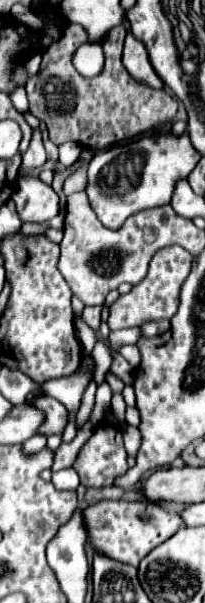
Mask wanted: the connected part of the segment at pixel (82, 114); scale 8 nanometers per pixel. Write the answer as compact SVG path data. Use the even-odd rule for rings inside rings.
M79 24L66 26L61 39L43 51L43 63L37 77L33 75L25 85L29 97L29 111L41 121L45 121L51 141L57 145L63 141L77 141L81 145L103 149L125 139L129 141L143 133L169 133L173 125L171 121L177 113L177 99L173 99L163 89L157 91L141 85L129 75L129 71L121 63L125 27L119 25L111 29L111 65L107 63L101 75L85 79L71 65L73 51L87 39L85 31Z

